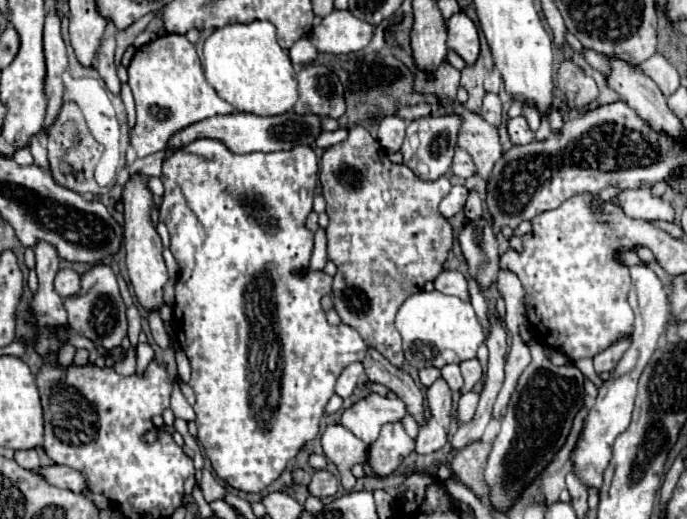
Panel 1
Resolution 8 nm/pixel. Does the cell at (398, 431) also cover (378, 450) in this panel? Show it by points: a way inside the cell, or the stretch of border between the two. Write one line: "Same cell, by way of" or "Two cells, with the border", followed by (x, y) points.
Same cell, by way of (399, 438), (382, 440)

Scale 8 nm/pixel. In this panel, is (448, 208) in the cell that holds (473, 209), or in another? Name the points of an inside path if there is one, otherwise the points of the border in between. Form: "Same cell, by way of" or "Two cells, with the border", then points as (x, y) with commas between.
Two cells, with the border (463, 212), (470, 192)

